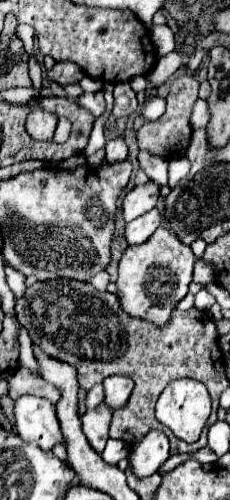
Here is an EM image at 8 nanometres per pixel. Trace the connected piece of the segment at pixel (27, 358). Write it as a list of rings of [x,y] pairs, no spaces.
[[[20,328],[18,341],[20,343],[19,366],[27,367],[34,375],[39,375],[39,364],[32,350],[32,342],[27,330]]]

